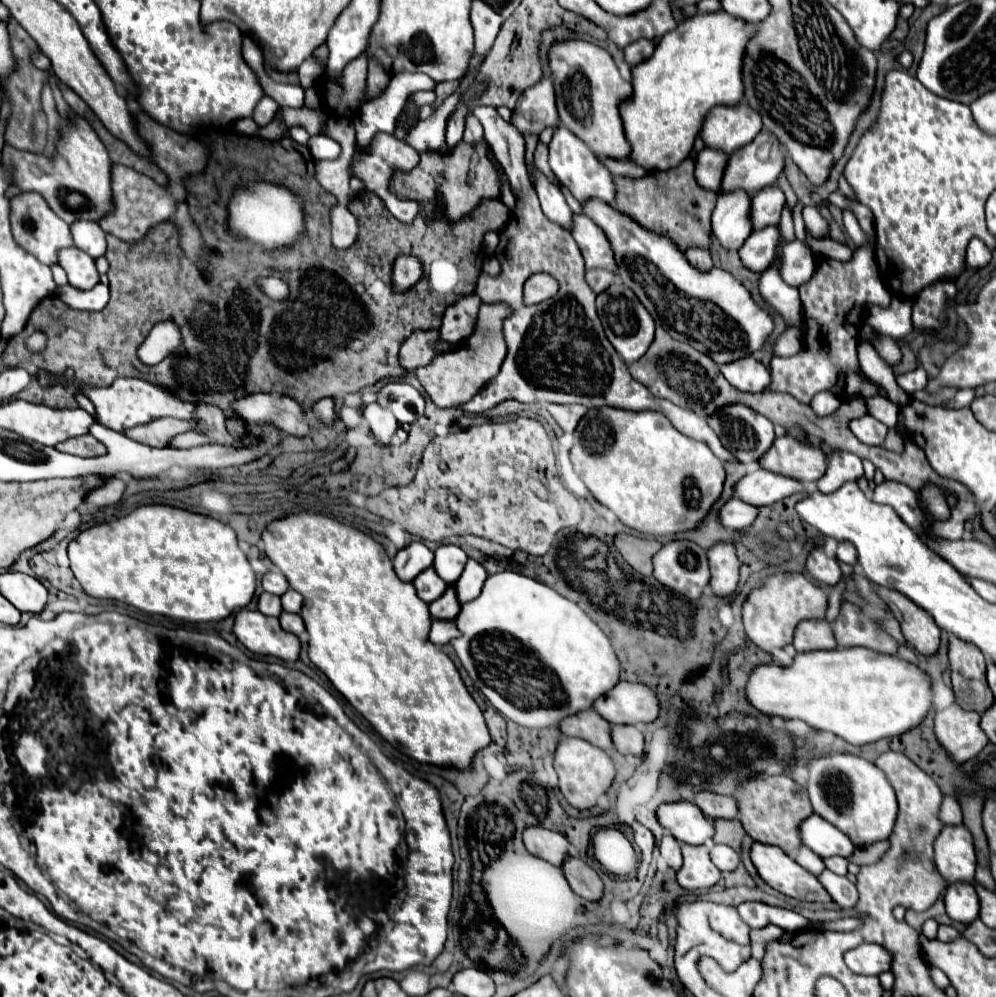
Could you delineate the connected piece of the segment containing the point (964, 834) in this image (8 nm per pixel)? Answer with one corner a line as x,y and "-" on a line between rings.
964,824
946,826
934,842
936,866
946,882
972,882
976,870
976,854
972,834

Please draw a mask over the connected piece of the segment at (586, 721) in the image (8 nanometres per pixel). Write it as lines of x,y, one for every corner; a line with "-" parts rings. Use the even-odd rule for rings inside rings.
584,710
584,712
578,712
576,716
568,716
560,720
558,730
564,736
582,738
602,750
612,748
610,724
604,718
600,718
594,710

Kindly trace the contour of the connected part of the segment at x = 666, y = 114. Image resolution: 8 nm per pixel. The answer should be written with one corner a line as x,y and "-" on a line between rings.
718,10
694,14
662,36
654,54
632,68
634,94
622,104
622,122
632,144
632,162
650,172
676,168
692,152
708,112
714,106
742,102
744,48
752,34
756,34
752,24

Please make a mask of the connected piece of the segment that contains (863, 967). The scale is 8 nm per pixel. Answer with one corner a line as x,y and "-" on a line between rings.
860,944
858,948
846,952
844,960
846,960
846,966
856,974
878,976
890,970
892,956
886,948
878,944

